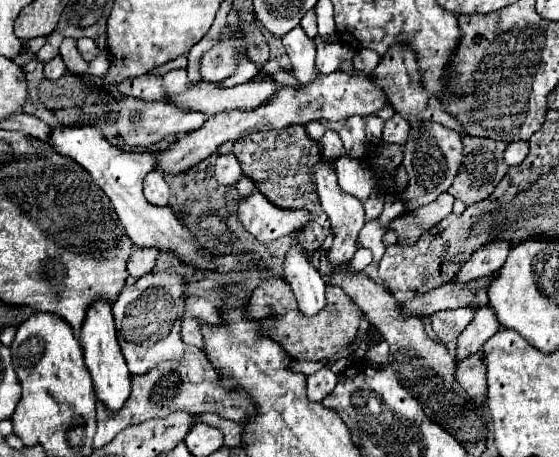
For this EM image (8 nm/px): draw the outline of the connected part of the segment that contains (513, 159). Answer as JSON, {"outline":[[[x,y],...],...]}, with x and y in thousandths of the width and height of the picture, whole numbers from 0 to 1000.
{"outline":[[[918,309],[903,326],[903,352],[911,361],[925,361],[943,344],[943,335],[946,335],[946,313],[943,309]]]}

